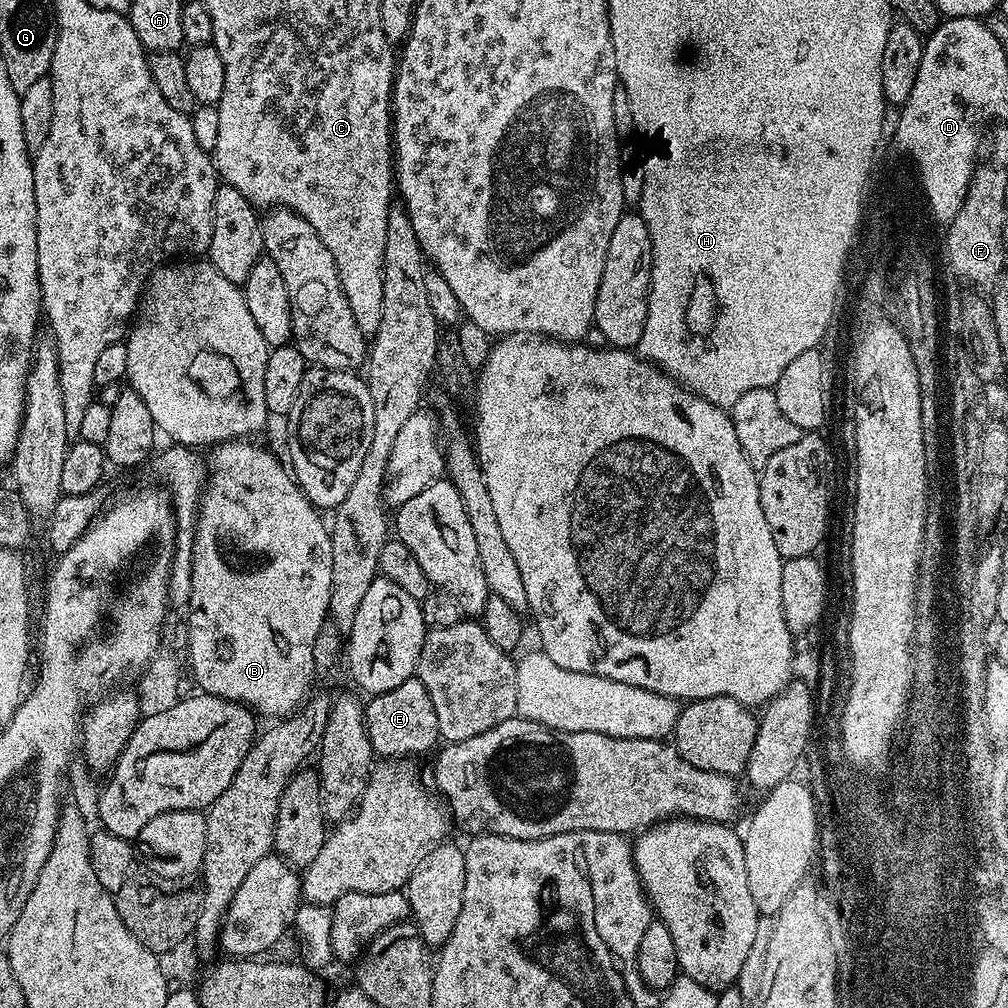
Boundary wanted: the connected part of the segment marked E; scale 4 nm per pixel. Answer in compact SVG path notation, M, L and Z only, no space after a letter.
M415 678L394 686L394 690L377 692L372 701L364 704L364 721L373 753L380 758L417 758L440 740L438 714L434 714L434 702L426 694L426 686Z

